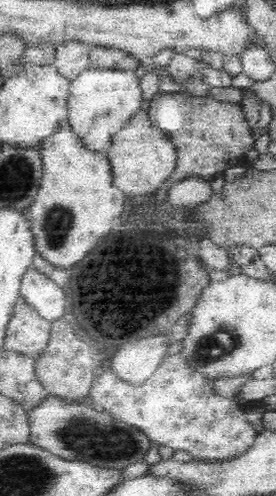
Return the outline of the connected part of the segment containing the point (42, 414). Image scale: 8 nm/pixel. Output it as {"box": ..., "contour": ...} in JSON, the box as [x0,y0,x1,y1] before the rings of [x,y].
{"box":[28,396,151,467],"contour":[[[49,396],[28,412],[29,442],[68,461],[88,461],[107,467],[126,467],[144,461],[151,440],[140,430],[88,403],[64,402]]]}

